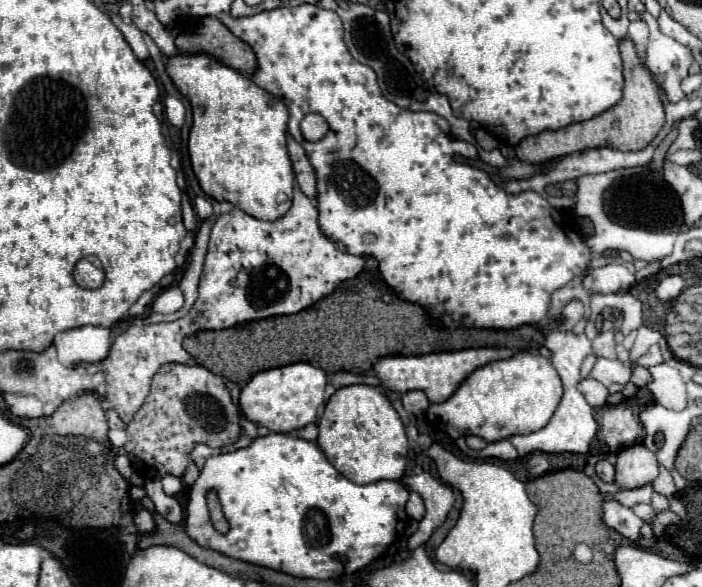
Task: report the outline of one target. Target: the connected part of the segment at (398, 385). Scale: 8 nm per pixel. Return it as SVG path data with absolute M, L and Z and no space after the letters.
M467 348L457 352L435 352L425 356L387 356L377 360L375 374L385 388L395 392L423 390L429 402L435 404L435 402L445 402L475 368L485 366L487 362L493 360L499 360L495 348Z

